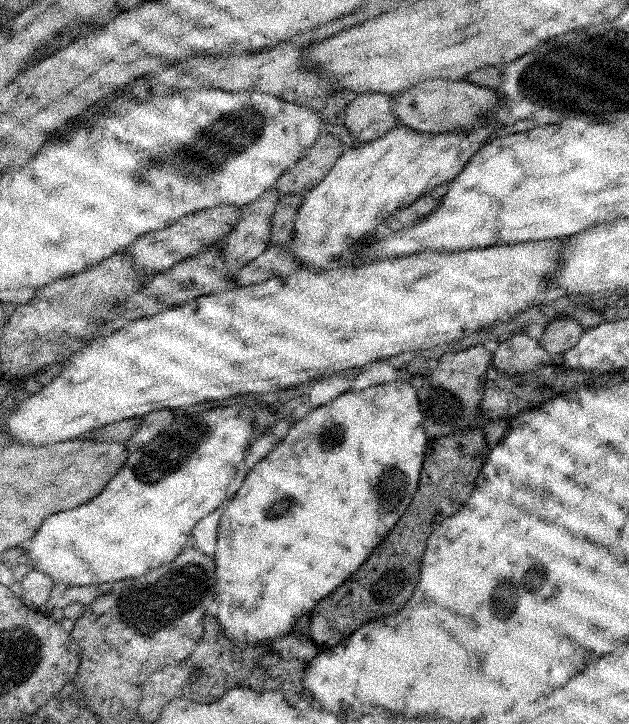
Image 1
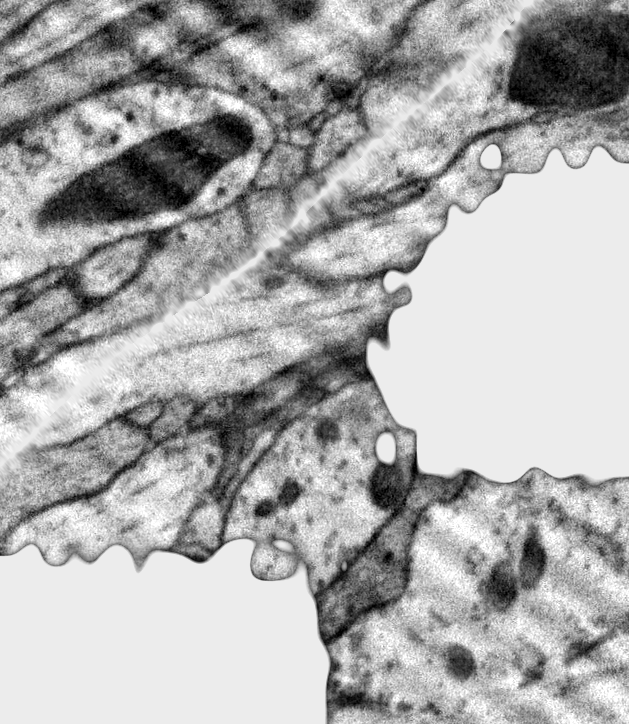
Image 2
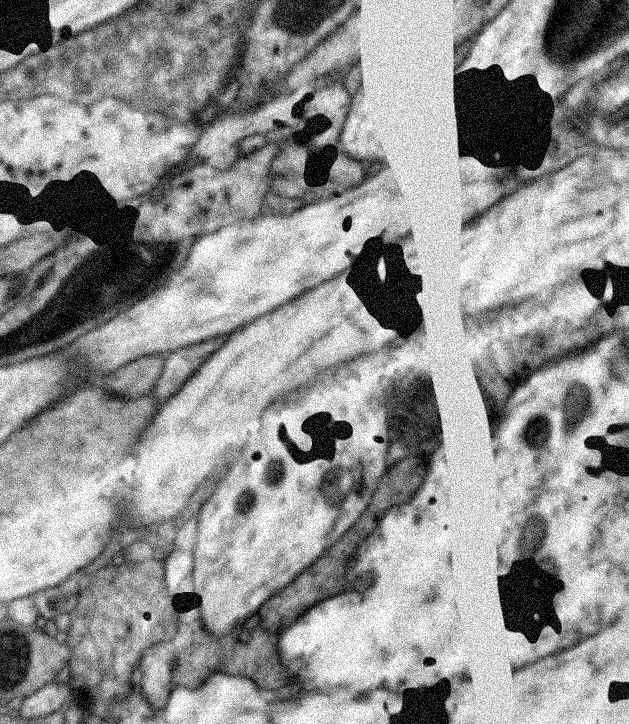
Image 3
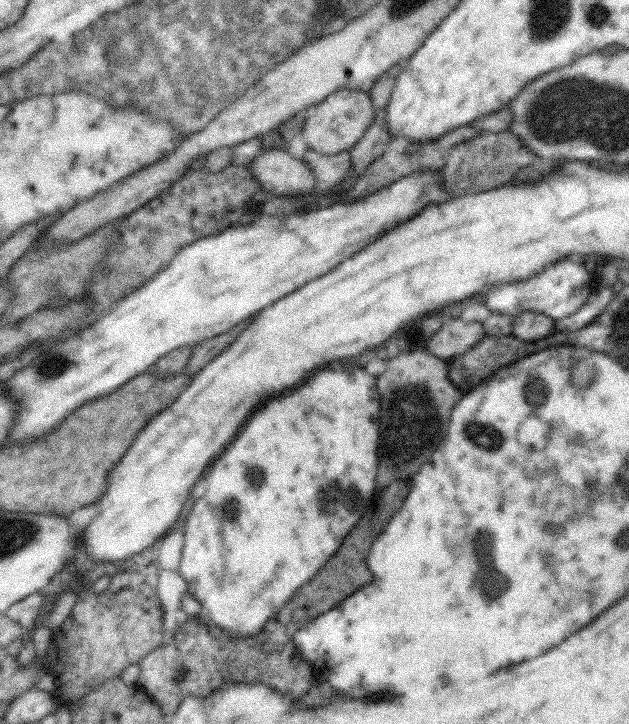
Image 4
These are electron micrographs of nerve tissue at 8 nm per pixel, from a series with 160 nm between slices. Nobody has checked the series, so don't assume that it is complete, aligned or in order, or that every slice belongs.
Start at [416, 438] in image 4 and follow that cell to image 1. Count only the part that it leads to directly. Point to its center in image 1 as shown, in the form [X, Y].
[452, 396]

